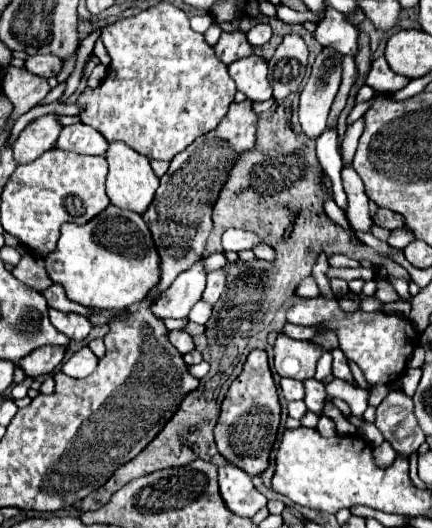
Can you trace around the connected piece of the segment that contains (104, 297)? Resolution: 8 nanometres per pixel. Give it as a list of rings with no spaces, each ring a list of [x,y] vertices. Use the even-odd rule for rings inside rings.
[[[108,206],[102,214],[86,222],[86,226],[74,226],[64,224],[62,226],[62,238],[54,252],[46,254],[44,258],[46,272],[54,284],[60,284],[66,290],[66,296],[82,306],[90,308],[102,308],[102,310],[124,310],[128,306],[138,304],[146,298],[148,290],[158,282],[158,252],[154,248],[150,230],[140,214],[122,210],[118,206]]]

